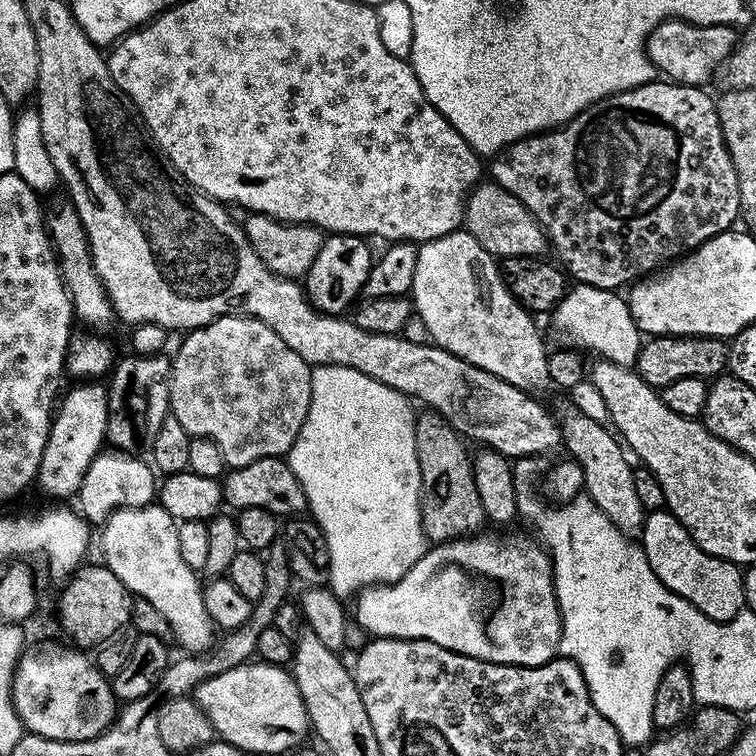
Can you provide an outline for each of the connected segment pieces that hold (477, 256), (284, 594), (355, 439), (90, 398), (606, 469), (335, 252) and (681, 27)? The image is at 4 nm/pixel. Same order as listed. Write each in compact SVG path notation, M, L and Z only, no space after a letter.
M457 230L442 238L425 240L417 250L417 265L410 299L415 315L420 316L426 331L432 335L431 343L449 351L450 354L488 371L526 393L549 383L549 349L544 349L540 328L535 324L533 313L523 308L509 290L504 273L496 257L488 253L467 230Z
M277 540L266 550L263 569L266 573L266 590L262 592L262 598L253 605L250 620L244 622L241 627L229 629L223 635L225 637L221 641L219 639L210 651L188 654L182 656L177 664L176 661L169 663L167 670L160 675L160 681L156 683L154 692L157 697L160 695L160 698L172 698L177 694L187 693L189 690L195 689L196 685L206 678L224 673L236 665L245 664L255 655L259 635L263 630L272 627L273 620L278 614L278 607L288 602L290 584L294 582L289 566L289 556L286 554L285 544L282 540Z
M317 364L312 368L310 410L286 459L328 543L328 579L332 591L341 598L351 597L374 584L393 584L402 579L430 547L420 527L424 483L416 453L416 416L408 403L408 396L353 368L337 364Z
M80 382L75 386L77 388L63 393L55 409L52 429L48 431L46 450L42 450L40 459L38 484L52 496L72 498L77 495L91 462L101 452L106 440L109 421L107 387L100 382Z
M568 412L562 417L564 445L576 455L575 463L582 470L583 491L625 534L639 533L644 525L646 513L638 502L638 490L634 490L634 468L628 465L629 453L625 445L611 431L607 432L592 416L579 416Z
M332 234L325 239L324 245L318 250L318 258L314 258L314 266L310 266L308 273L302 278L302 287L307 294L312 307L318 312L324 312L327 316L339 316L347 313L347 308L353 307L352 299L358 297L364 291L364 283L370 274L374 263L374 253L368 249L369 241L363 236L346 236Z
M663 20L646 37L646 51L649 60L664 72L669 81L693 86L707 85L712 75L721 71L732 49L738 43L735 27L726 24L690 24L686 20Z

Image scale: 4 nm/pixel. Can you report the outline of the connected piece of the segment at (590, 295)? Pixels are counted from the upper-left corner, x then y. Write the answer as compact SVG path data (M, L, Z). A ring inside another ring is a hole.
M577 283L569 287L554 309L556 324L564 328L586 348L594 348L598 356L612 363L635 369L640 353L642 333L628 309L628 301L619 291L610 288L595 288Z

